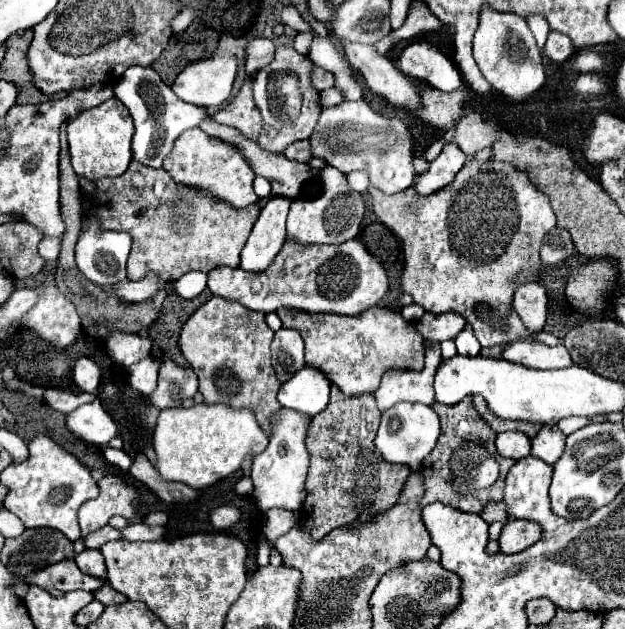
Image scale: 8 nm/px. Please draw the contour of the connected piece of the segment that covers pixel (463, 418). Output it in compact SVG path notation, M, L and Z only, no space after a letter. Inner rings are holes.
M464 397L460 403L456 405L444 405L444 403L434 403L432 409L438 413L440 417L440 423L442 423L442 431L440 431L440 437L438 437L438 443L436 447L432 449L430 455L426 455L424 463L422 463L422 475L424 475L424 497L420 501L420 507L428 505L428 503L434 503L434 501L440 501L444 505L450 505L450 507L456 507L460 511L466 511L466 513L480 513L482 507L486 505L486 501L490 499L502 499L504 497L504 481L506 481L506 473L510 471L510 467L516 463L514 459L508 459L508 457L502 457L498 451L496 451L496 431L478 415L478 411L474 409L474 403L472 403L472 397ZM454 457L462 457L462 465L470 465L470 463L464 463L464 461L478 461L484 459L484 457L494 457L500 465L500 475L498 479L486 487L486 489L480 489L480 491L472 491L468 495L462 495L456 491L454 487L454 475L452 475L452 459Z

